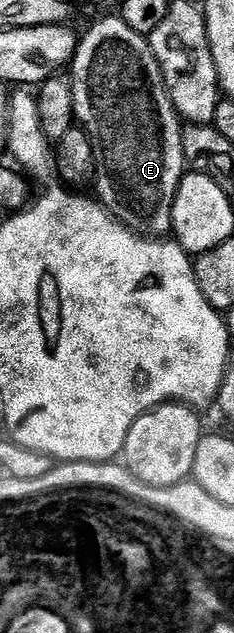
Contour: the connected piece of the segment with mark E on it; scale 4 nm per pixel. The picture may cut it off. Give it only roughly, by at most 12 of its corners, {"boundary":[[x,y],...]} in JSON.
{"boundary":[[107,17],[69,64],[112,217],[171,233],[184,122],[150,40]]}

